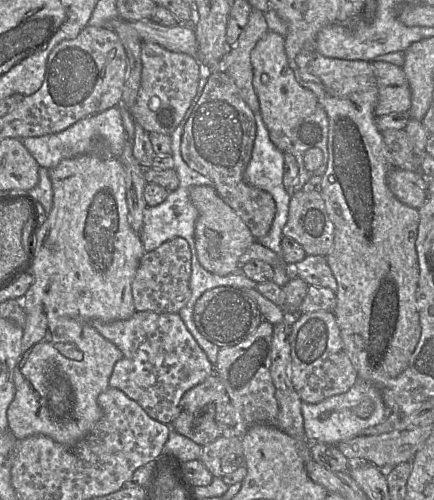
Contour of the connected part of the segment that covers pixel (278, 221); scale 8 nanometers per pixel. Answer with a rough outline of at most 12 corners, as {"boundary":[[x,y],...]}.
{"boundary":[[260,111],[244,180],[269,192],[276,214],[257,242],[282,256],[290,192],[283,185],[284,153],[270,140]]}

